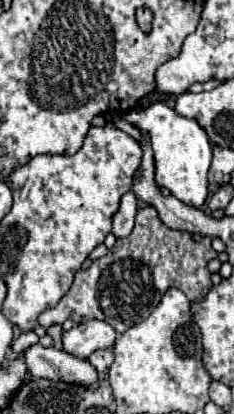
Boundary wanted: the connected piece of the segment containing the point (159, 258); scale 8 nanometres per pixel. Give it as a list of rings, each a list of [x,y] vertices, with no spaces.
[[[144,206],[136,214],[136,226],[130,236],[116,240],[106,256],[92,262],[88,270],[78,270],[74,284],[56,308],[48,308],[38,316],[38,324],[50,328],[72,320],[74,324],[82,320],[102,320],[116,328],[116,332],[128,330],[132,324],[148,318],[152,308],[160,302],[160,296],[170,288],[180,288],[190,302],[202,302],[210,292],[210,272],[206,264],[218,258],[208,238],[194,242],[190,232],[172,230],[160,218],[156,208]]]

